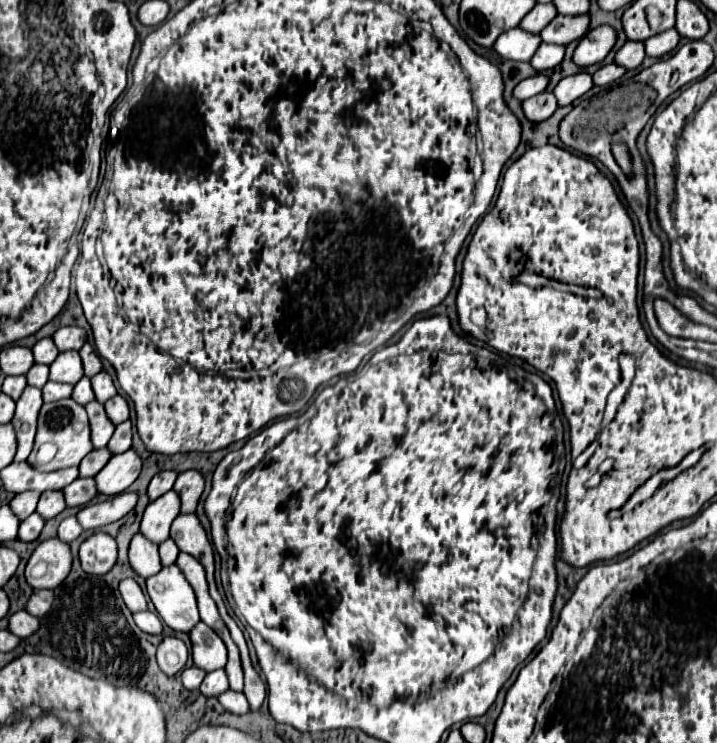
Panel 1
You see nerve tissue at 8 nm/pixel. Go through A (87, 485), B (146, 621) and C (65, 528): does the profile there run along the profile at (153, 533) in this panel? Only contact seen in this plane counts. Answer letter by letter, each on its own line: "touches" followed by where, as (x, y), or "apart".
A: apart
B: apart
C: apart

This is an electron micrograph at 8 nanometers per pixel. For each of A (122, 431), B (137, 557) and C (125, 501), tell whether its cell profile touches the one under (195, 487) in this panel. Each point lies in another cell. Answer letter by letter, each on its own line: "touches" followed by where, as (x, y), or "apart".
A: apart
B: apart
C: apart

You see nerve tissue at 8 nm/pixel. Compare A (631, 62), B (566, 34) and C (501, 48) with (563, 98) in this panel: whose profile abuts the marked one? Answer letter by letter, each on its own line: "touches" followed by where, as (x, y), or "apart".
A: apart
B: apart
C: apart

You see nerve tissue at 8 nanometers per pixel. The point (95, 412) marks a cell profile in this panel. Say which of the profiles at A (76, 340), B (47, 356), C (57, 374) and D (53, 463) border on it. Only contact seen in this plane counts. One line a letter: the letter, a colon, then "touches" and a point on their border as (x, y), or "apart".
A: apart
B: apart
C: apart
D: touches (89, 427)

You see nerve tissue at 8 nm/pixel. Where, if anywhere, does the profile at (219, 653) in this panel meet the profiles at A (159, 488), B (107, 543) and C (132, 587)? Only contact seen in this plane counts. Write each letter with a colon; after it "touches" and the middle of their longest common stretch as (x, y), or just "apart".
A: apart
B: apart
C: apart

